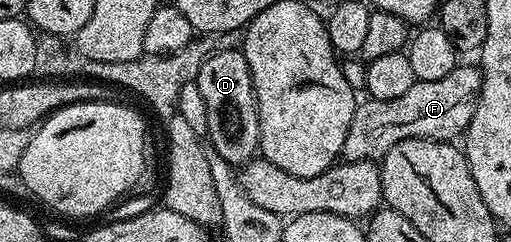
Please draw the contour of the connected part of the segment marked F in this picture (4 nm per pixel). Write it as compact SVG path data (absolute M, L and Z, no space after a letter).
M457 65L450 73L446 73L446 77L442 77L442 81L418 81L403 97L398 97L394 101L368 99L361 102L357 106L350 129L346 133L342 152L343 158L349 163L380 161L394 145L398 145L407 139L452 141L463 136L474 117L474 109L480 96L481 85L482 77L480 76L479 66L464 67L464 65Z

